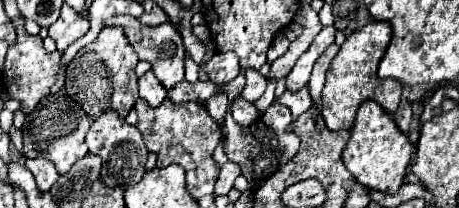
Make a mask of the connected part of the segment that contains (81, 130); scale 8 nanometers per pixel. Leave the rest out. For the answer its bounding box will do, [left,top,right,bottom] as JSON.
[22,93,92,175]

